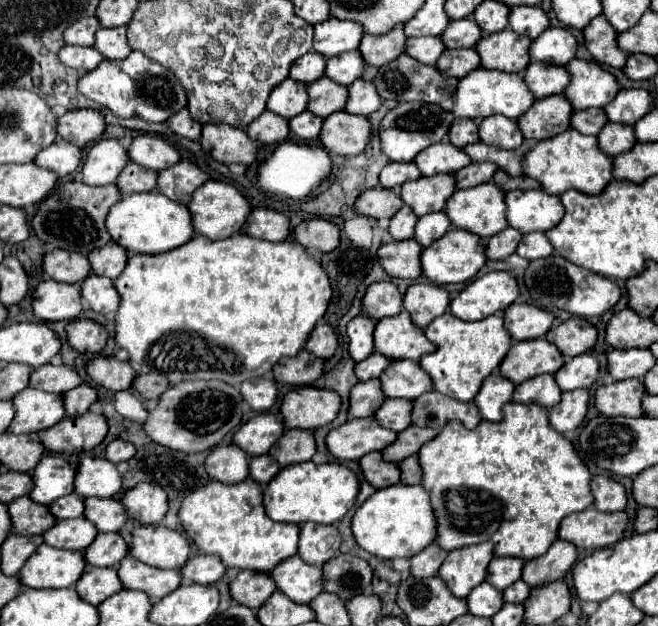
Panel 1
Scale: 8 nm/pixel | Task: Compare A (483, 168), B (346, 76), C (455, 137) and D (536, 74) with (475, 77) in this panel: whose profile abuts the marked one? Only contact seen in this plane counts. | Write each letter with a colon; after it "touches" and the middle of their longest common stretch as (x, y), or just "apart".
A: apart
B: apart
C: touches (467, 118)
D: touches (527, 86)

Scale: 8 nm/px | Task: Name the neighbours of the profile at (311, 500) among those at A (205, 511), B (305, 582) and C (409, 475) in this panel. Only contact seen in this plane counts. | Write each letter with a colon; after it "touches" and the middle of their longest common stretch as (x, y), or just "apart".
A: touches (270, 517)
B: apart
C: apart

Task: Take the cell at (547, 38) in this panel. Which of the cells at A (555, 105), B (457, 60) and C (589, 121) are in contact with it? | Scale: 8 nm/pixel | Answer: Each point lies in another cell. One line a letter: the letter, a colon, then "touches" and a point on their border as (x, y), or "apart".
A: apart
B: apart
C: apart

